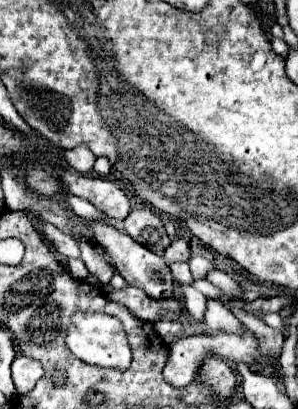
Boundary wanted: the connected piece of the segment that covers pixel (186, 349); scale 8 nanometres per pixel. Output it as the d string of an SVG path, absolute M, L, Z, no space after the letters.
M242 325L242 333L214 331L210 335L194 335L194 337L186 337L186 339L182 339L178 343L172 343L162 375L172 387L186 387L186 385L190 385L194 381L194 377L200 371L202 363L208 357L214 357L214 355L218 355L218 357L222 357L226 361L232 361L232 363L246 363L246 365L262 363L262 353L260 353L260 345L258 345L256 335L246 325Z

